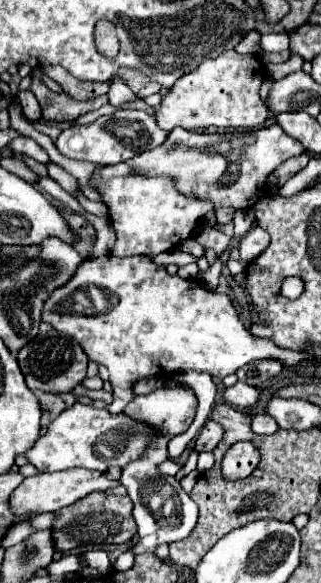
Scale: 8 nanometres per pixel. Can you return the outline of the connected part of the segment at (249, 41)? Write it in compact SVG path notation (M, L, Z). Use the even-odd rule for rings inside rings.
M253 30L235 47L235 51L240 54L257 54L261 51L260 39L261 35ZM254 49L257 53L253 53Z

